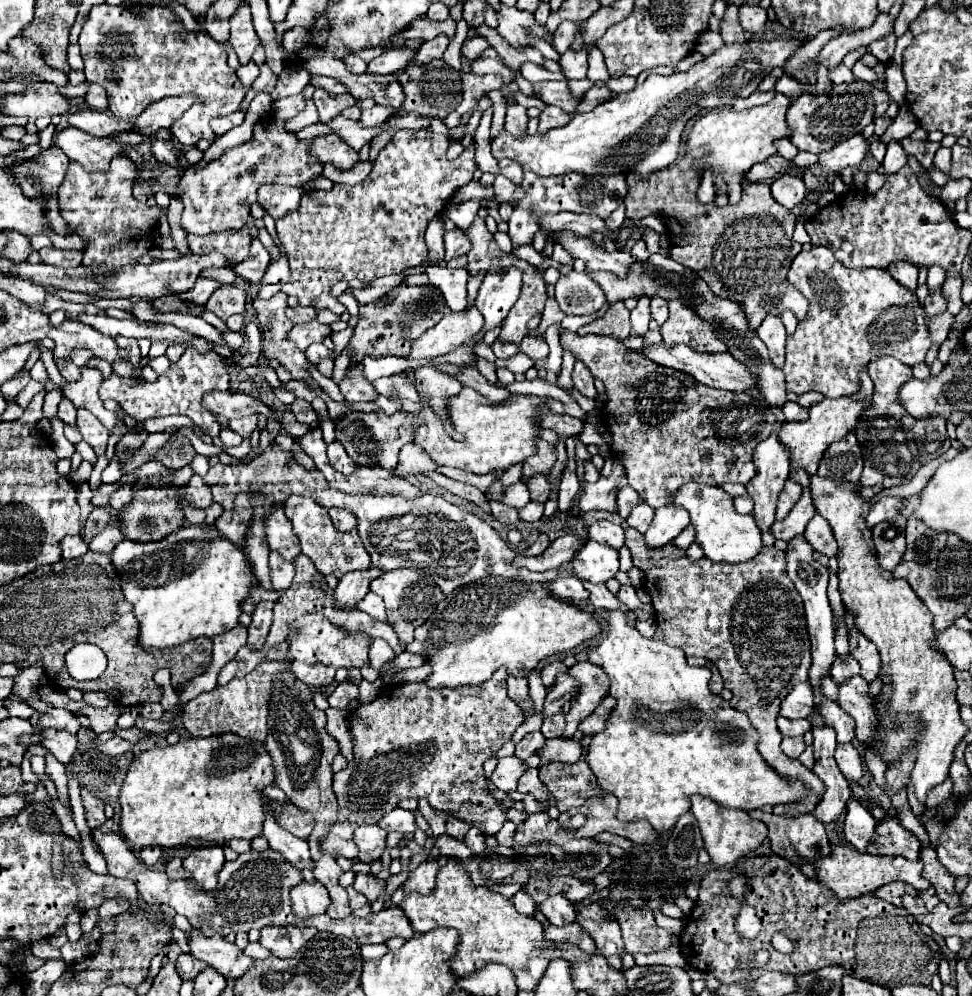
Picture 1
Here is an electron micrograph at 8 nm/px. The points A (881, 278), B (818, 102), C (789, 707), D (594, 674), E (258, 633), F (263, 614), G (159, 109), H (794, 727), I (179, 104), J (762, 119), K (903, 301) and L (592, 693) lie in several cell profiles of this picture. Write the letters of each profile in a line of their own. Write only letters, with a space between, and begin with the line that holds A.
A K
B
C
D L
E F
G I
H
J

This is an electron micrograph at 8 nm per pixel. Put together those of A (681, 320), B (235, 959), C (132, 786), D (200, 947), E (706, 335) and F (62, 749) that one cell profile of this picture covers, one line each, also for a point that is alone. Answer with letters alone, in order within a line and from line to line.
A E
B D
C
F

